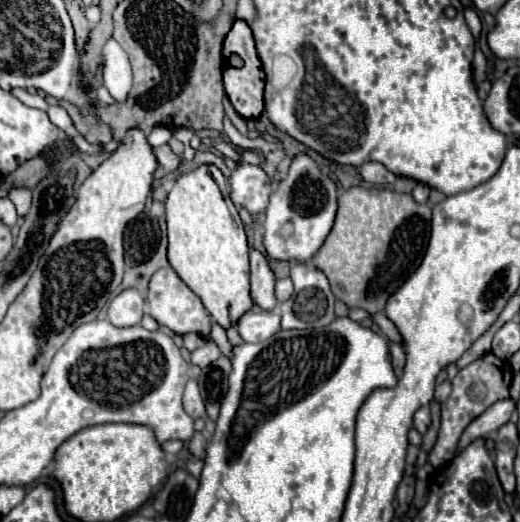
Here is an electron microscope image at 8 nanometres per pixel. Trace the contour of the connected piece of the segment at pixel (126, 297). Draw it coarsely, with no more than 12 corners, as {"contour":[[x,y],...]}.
{"contour":[[126,289],[112,299],[108,321],[116,327],[140,323],[144,297]]}

